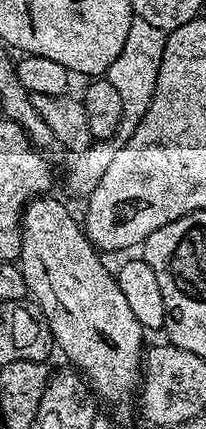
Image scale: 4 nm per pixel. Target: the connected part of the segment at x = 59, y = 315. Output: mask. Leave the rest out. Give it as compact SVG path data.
M45 194L30 203L24 205L24 214L20 218L20 258L18 267L20 273L24 276L24 286L27 295L31 297L35 303L39 304L42 314L46 318L46 322L52 331L52 338L57 349L64 351L64 356L69 360L73 369L79 370L84 379L92 385L92 391L101 401L104 400L108 404L124 404L128 399L137 395L138 389L142 383L142 365L146 355L146 343L144 344L144 336L146 337L146 329L138 322L138 318L134 318L134 314L130 311L130 305L127 304L126 298L122 294L122 290L118 286L118 282L114 277L113 269L104 266L104 259L95 246L88 241L88 235L84 233L81 221L72 217L72 212L60 200L51 200L51 195Z

